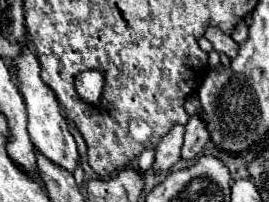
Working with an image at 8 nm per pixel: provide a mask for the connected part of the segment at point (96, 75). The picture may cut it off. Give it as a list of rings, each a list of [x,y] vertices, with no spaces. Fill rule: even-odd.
[[[84,70],[74,76],[74,88],[82,102],[94,110],[102,110],[102,92],[106,76],[102,70]]]

